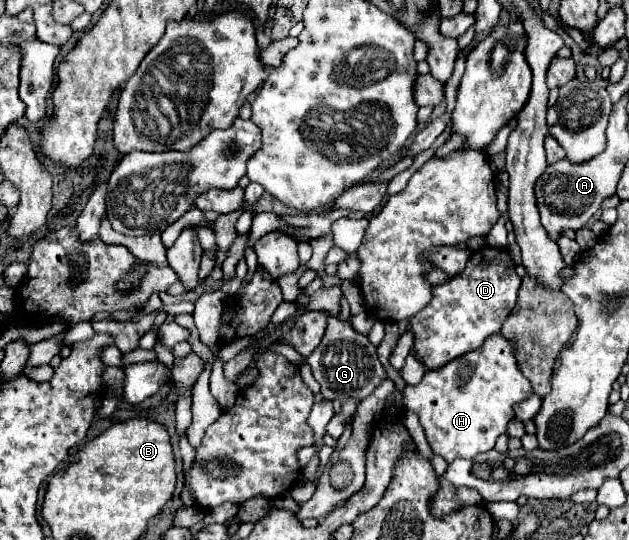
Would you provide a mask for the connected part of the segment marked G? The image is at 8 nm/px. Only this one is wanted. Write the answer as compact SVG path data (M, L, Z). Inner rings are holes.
M333 316L329 318L321 344L307 358L307 364L311 366L315 380L321 384L321 394L327 402L347 402L349 398L363 400L387 378L385 368L377 360L375 346L369 342L369 338L353 330L349 322L343 322Z

